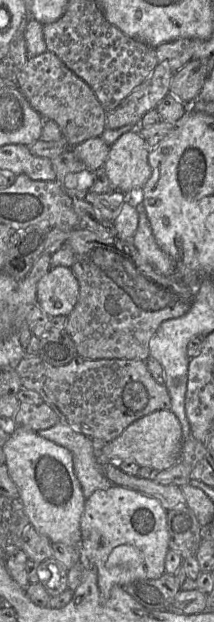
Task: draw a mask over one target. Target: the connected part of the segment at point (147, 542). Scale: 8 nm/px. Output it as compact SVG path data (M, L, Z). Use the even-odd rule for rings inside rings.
M117 485L98 489L85 502L80 528L83 554L97 570L101 602L109 599L114 585L123 587L136 580L159 579L165 573L165 559L170 550L167 511L156 498ZM119 545L132 545L141 550L142 562L136 568L107 569L107 559Z

